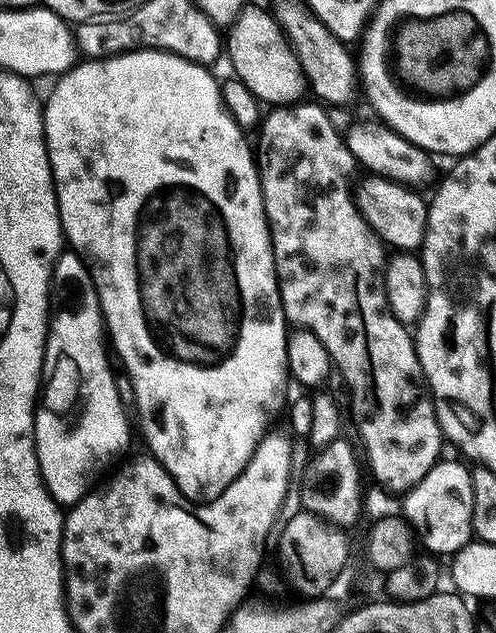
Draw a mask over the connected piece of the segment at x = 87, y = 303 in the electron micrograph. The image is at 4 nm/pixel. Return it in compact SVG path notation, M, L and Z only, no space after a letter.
M74 250L60 252L55 260L51 275L51 302L53 315L49 320L47 349L43 351L41 395L35 410L35 453L49 494L61 506L74 506L100 483L99 475L130 446L131 424L127 421L128 409L123 408L117 396L109 337L91 269Z

